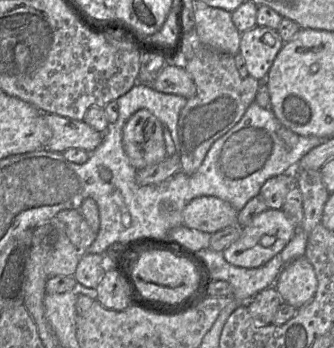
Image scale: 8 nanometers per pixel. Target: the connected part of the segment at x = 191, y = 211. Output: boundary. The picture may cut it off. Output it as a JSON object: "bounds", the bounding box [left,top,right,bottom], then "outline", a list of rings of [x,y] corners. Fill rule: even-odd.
{"bounds":[183,196,238,234],"outline":[[[215,196],[192,199],[183,209],[183,225],[213,234],[235,225],[238,211],[227,201]]]}

